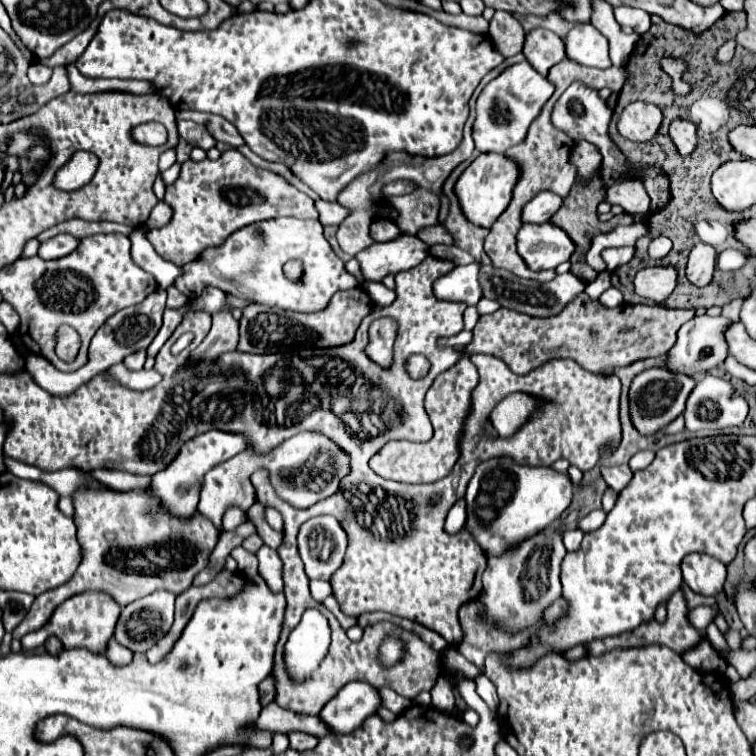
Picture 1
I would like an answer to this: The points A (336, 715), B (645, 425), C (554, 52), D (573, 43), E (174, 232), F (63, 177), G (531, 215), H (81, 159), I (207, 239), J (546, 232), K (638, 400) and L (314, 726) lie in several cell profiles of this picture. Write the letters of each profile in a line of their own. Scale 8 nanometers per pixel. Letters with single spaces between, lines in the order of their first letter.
A
B K
C
D
E I
F H
G
J
L

